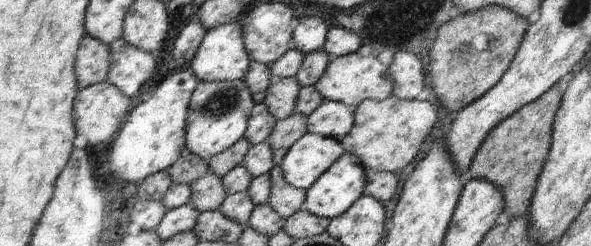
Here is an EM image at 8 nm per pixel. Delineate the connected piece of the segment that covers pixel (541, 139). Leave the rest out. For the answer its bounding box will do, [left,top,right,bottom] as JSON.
[469,86,562,219]

